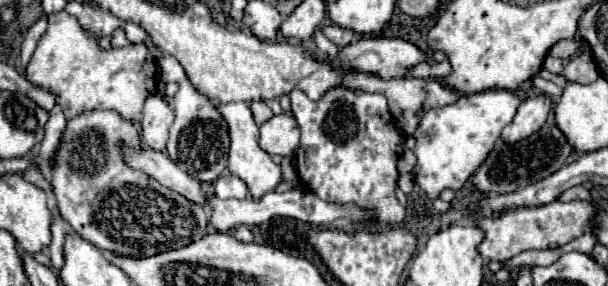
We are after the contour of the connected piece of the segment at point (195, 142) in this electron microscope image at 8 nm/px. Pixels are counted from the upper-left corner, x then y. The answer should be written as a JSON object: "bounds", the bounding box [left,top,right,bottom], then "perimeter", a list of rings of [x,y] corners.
{"bounds":[157,55,229,181],"perimeter":[[[163,55],[157,61],[157,71],[163,81],[179,83],[179,91],[175,93],[173,99],[175,121],[171,125],[169,141],[167,141],[167,151],[171,161],[197,181],[215,181],[227,167],[227,151],[229,151],[229,135],[223,117],[217,113],[217,109],[207,97],[201,97],[201,93],[193,89],[193,85],[185,77],[185,71],[181,69],[175,57]]]}

